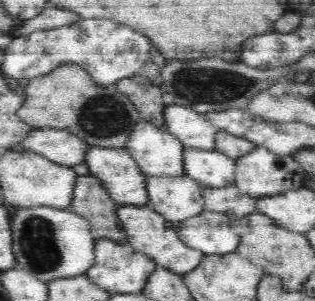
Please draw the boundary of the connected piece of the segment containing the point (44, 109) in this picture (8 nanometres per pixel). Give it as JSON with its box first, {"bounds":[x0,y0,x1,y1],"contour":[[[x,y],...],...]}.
{"bounds":[17,64,141,148],"contour":[[[64,64],[48,74],[31,78],[25,83],[27,83],[25,105],[17,110],[17,116],[33,129],[67,129],[67,131],[73,131],[73,135],[79,136],[85,143],[91,144],[91,147],[123,148],[133,128],[141,119],[140,112],[133,103],[130,103],[127,96],[117,92],[115,84],[101,86],[95,83],[89,72],[78,64]]]}

